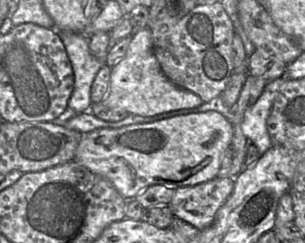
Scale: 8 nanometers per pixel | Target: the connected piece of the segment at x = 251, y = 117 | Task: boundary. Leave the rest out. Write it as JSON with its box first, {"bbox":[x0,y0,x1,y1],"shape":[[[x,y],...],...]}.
{"bbox":[241,70,287,155],"shape":[[[285,70],[283,76],[268,82],[257,101],[247,108],[241,122],[243,134],[250,143],[253,143],[257,147],[260,155],[273,146],[267,128],[267,119],[281,85],[287,79]]]}

